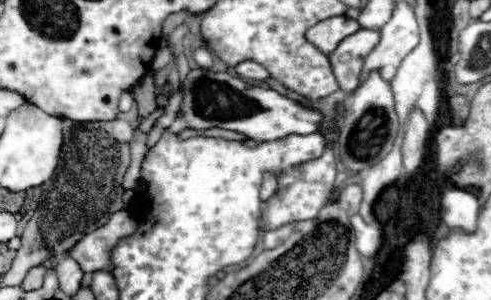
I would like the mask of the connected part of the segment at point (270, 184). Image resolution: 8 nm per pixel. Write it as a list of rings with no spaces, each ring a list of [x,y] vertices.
[[[264,173],[264,181],[262,181],[262,191],[260,191],[260,199],[268,199],[276,189],[276,177],[272,173]]]

